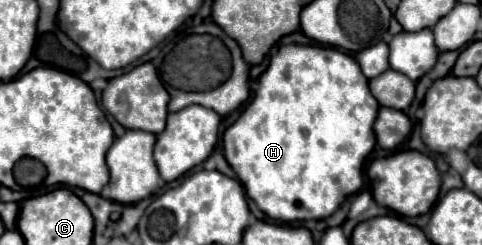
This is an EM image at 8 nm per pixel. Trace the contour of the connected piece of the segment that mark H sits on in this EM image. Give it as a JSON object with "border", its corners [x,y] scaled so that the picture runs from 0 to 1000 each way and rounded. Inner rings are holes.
{"border":[[[593,180],[581,188],[577,220],[560,245],[556,286],[539,310],[535,327],[535,367],[523,400],[523,416],[510,433],[510,449],[498,465],[498,482],[473,522],[473,539],[465,539],[465,637],[469,637],[469,563],[473,563],[473,669],[481,678],[481,694],[490,702],[490,718],[498,727],[498,743],[506,751],[510,792],[519,792],[519,808],[531,824],[531,841],[564,898],[581,898],[581,906],[610,906],[610,898],[668,898],[689,882],[701,841],[726,800],[739,792],[751,751],[755,751],[755,661],[763,645],[763,629],[772,620],[776,588],[780,588],[780,555],[772,539],[772,506],[780,490],[780,457],[784,457],[788,424],[780,416],[780,400],[763,376],[763,327],[759,310],[747,294],[747,269],[739,261],[737,237],[716,212],[705,212],[697,196],[680,196],[680,188],[622,188],[622,180]]]}

